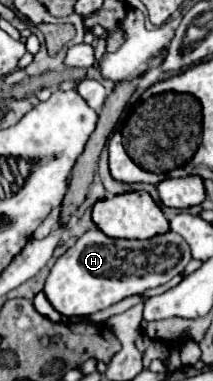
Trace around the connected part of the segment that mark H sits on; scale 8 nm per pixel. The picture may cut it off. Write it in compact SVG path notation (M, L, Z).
M97 227L83 233L73 247L63 253L45 283L45 295L65 317L87 317L103 311L117 301L169 283L191 261L185 239L173 231L145 241L111 239Z

